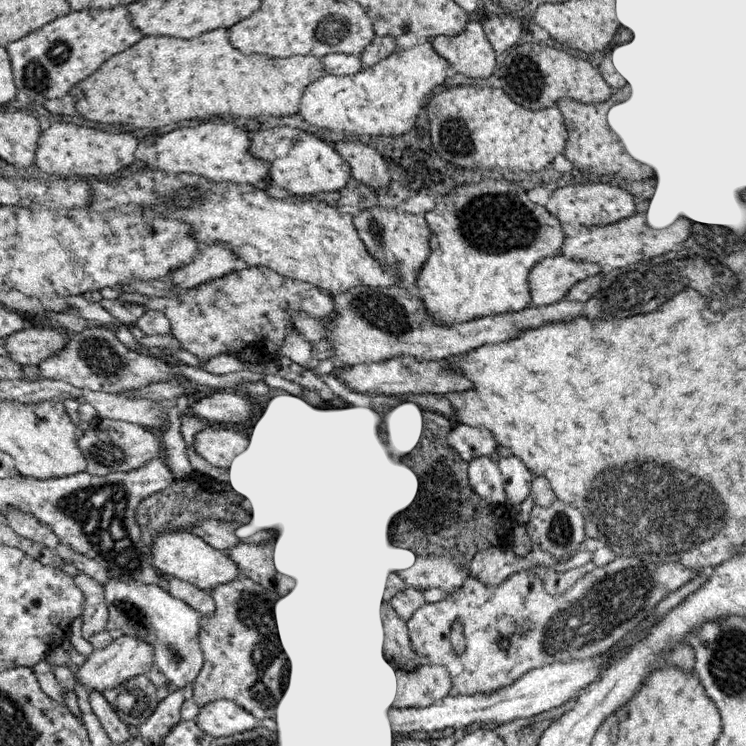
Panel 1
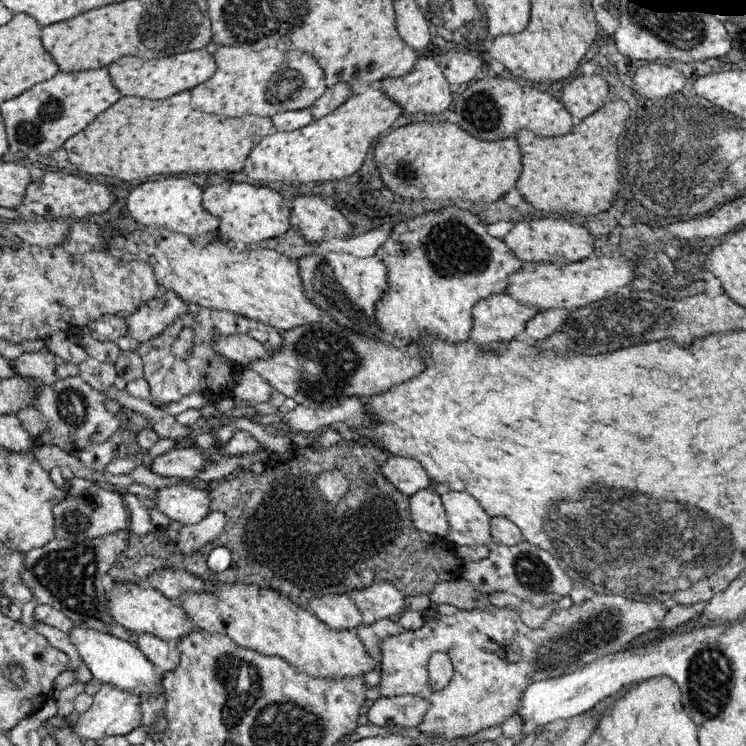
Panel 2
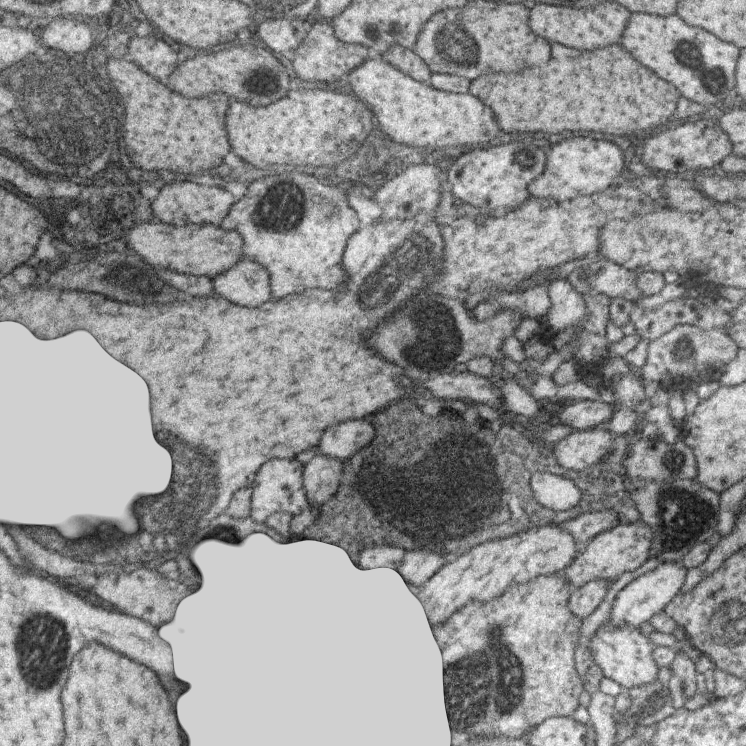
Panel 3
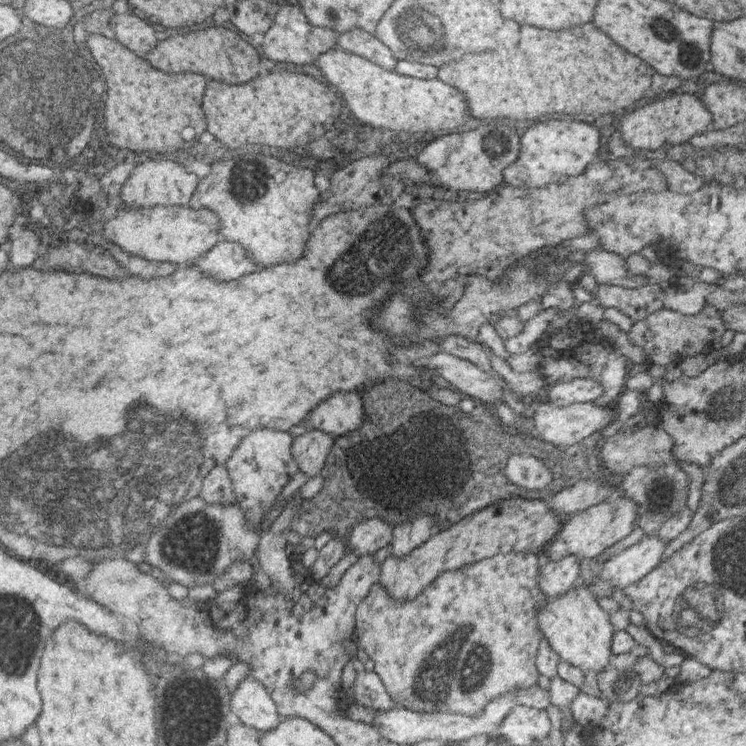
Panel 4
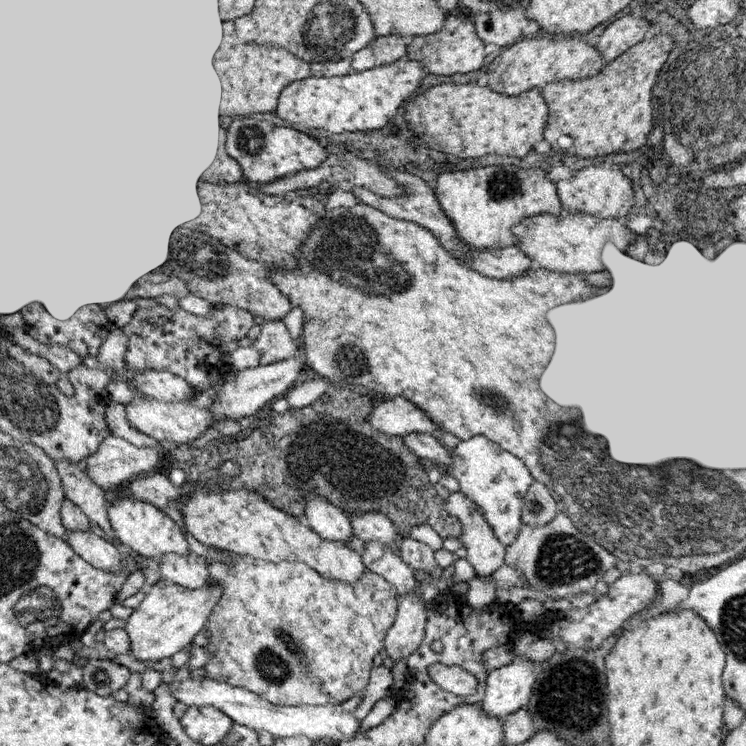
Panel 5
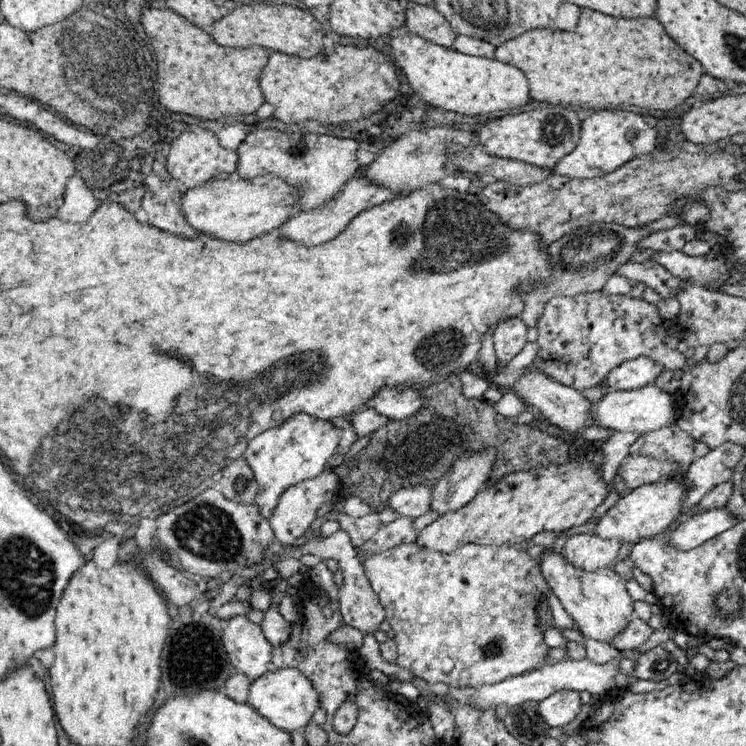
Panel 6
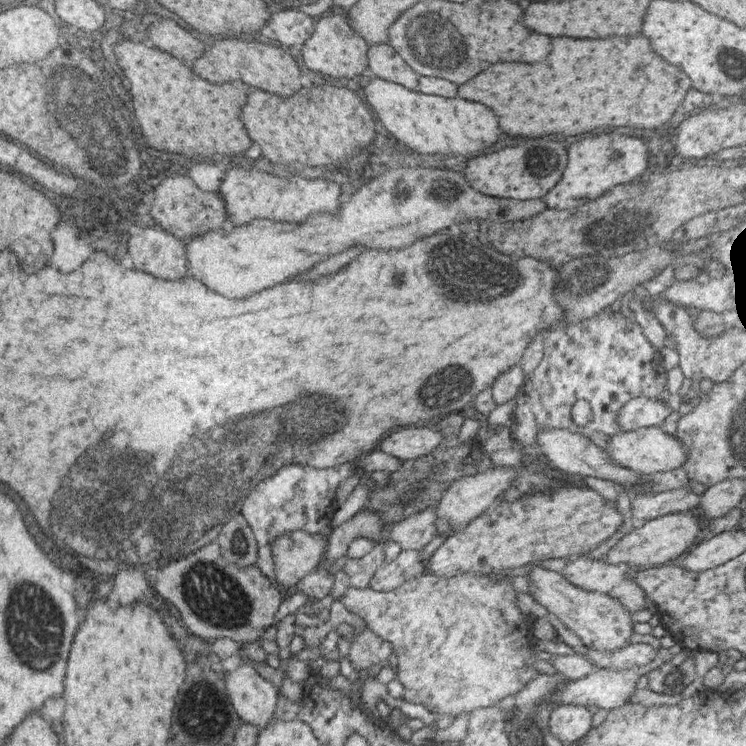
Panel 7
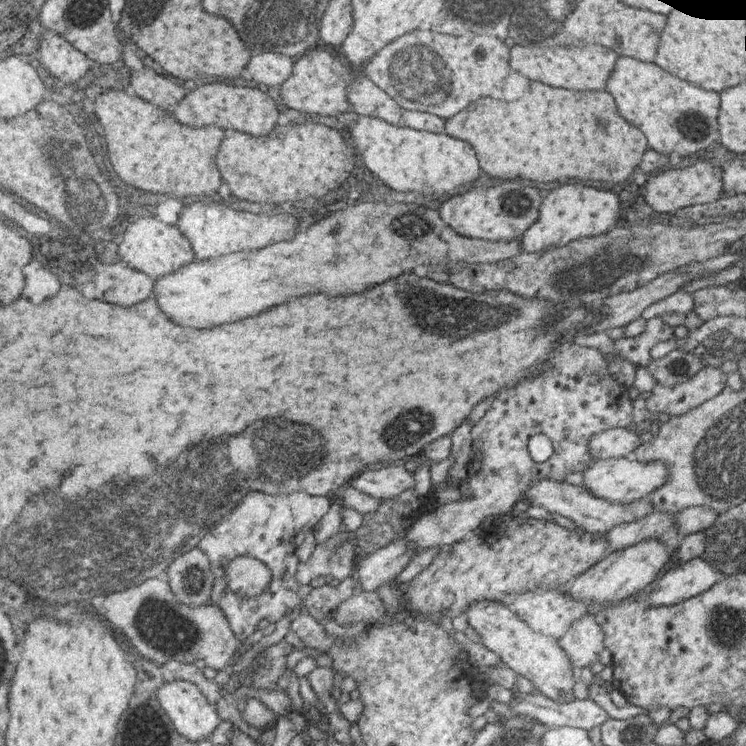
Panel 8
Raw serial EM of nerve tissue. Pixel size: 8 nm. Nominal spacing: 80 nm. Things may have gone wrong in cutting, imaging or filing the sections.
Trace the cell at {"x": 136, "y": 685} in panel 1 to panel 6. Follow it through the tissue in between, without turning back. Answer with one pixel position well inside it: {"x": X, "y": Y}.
{"x": 657, "y": 665}

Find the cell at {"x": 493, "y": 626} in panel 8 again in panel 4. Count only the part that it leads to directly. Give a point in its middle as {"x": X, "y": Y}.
{"x": 573, "y": 627}

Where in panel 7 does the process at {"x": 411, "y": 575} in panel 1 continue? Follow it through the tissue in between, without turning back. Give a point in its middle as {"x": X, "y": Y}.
{"x": 413, "y": 534}

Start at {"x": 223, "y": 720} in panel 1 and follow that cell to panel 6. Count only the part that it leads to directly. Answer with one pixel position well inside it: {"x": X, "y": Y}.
{"x": 559, "y": 709}

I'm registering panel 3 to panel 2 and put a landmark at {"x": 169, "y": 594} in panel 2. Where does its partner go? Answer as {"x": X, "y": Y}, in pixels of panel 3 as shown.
{"x": 577, "y": 546}

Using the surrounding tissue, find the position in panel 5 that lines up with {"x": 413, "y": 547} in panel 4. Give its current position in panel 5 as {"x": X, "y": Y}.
{"x": 336, "y": 546}

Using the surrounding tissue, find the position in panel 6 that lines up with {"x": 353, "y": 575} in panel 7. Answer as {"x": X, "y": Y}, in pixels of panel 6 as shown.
{"x": 355, "y": 530}

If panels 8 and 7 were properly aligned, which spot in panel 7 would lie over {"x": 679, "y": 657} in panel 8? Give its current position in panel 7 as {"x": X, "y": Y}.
{"x": 727, "y": 606}

